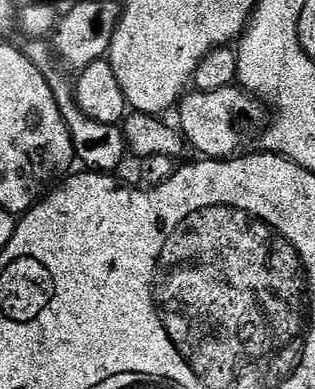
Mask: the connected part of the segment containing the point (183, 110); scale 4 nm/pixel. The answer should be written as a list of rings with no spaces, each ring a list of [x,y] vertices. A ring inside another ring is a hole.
[[[227,85],[222,91],[188,91],[178,102],[178,128],[189,146],[197,149],[204,159],[231,159],[241,152],[240,149],[252,136],[265,128],[266,109],[251,93]]]

